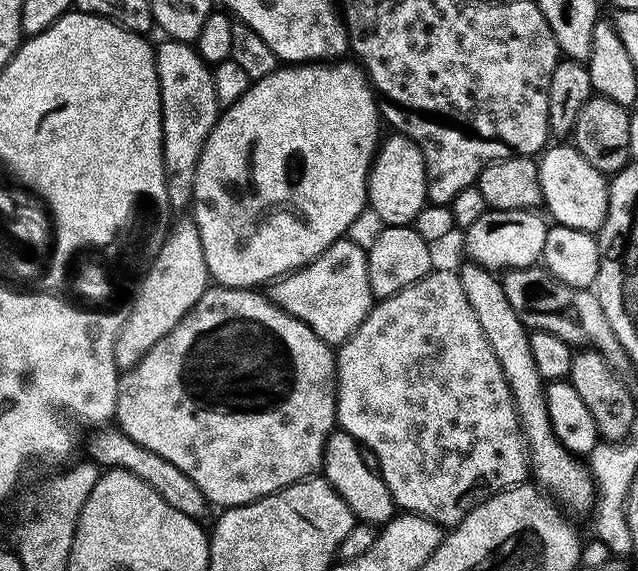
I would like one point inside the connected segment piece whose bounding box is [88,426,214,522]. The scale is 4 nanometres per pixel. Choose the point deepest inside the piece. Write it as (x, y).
(111, 448)

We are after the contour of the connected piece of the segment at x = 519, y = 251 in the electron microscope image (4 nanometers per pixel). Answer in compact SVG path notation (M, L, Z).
M523 208L522 210L489 210L463 233L464 248L468 251L467 259L483 268L507 270L509 268L530 268L543 257L546 246L546 234L550 224L539 211Z

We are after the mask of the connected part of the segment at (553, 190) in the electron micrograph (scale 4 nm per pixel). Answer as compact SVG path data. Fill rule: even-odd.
M560 142L557 148L549 147L539 157L540 181L544 195L543 207L556 224L570 226L593 234L599 233L608 209L608 185L604 173L594 170L575 146ZM552 148L552 149L551 149ZM552 216L553 217L552 217Z

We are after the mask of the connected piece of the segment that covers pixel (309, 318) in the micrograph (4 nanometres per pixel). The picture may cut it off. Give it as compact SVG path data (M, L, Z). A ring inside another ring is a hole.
M336 240L306 266L279 277L271 285L270 299L286 310L286 314L298 318L298 322L306 322L306 326L310 326L322 342L342 345L352 337L354 330L358 330L358 326L362 326L374 303L370 290L368 253L352 240Z

